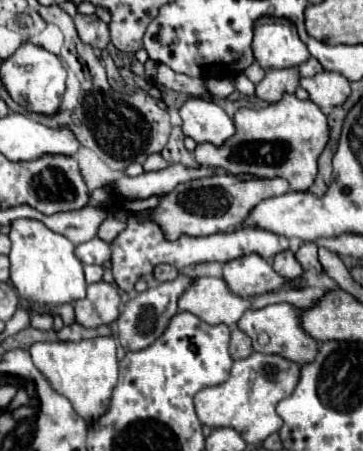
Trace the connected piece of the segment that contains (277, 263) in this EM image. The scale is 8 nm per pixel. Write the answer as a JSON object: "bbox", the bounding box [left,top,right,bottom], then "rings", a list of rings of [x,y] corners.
{"bbox":[272,250,304,280],"rings":[[[290,250],[276,254],[272,266],[274,266],[274,270],[276,270],[280,276],[290,278],[290,280],[294,280],[294,278],[298,278],[300,274],[304,274],[300,262],[296,260],[296,256],[294,256]]]}

